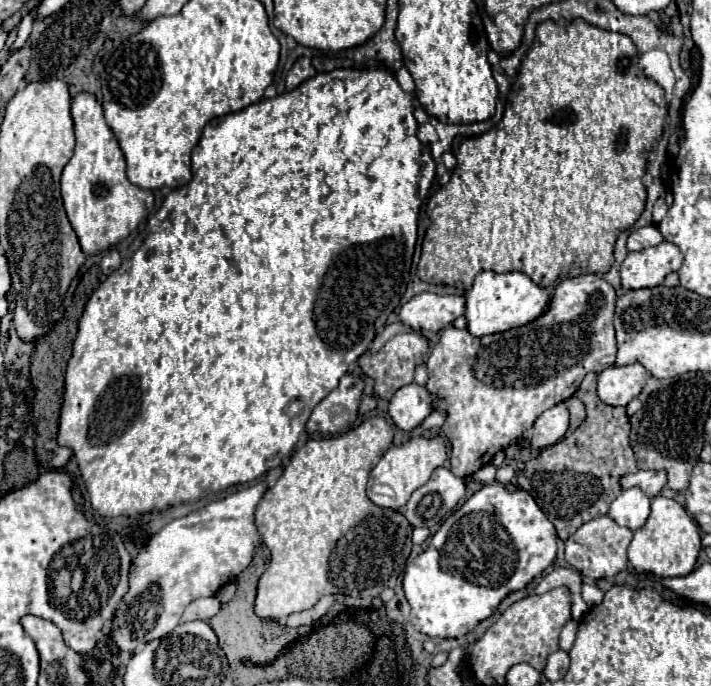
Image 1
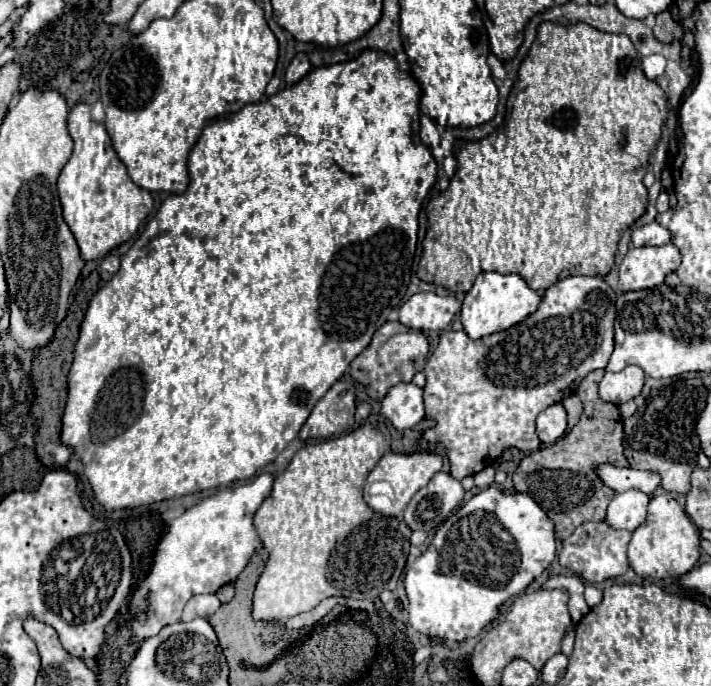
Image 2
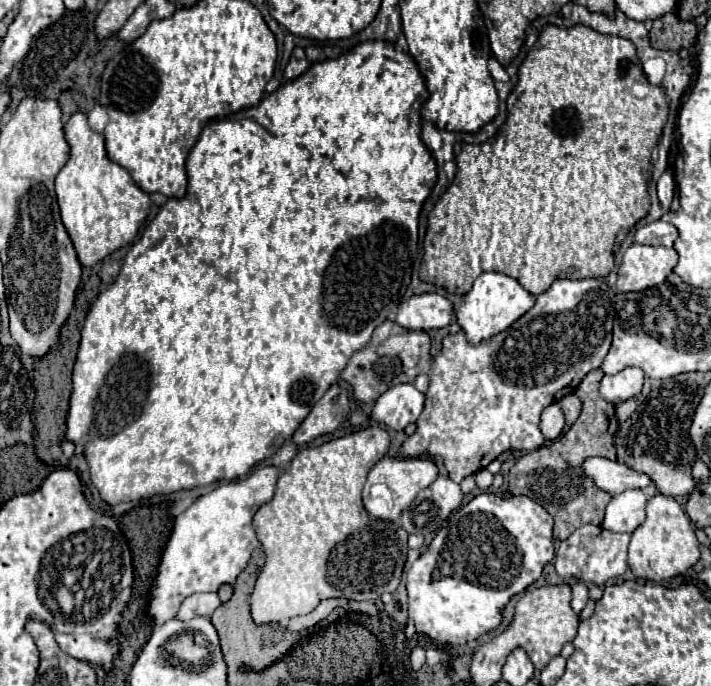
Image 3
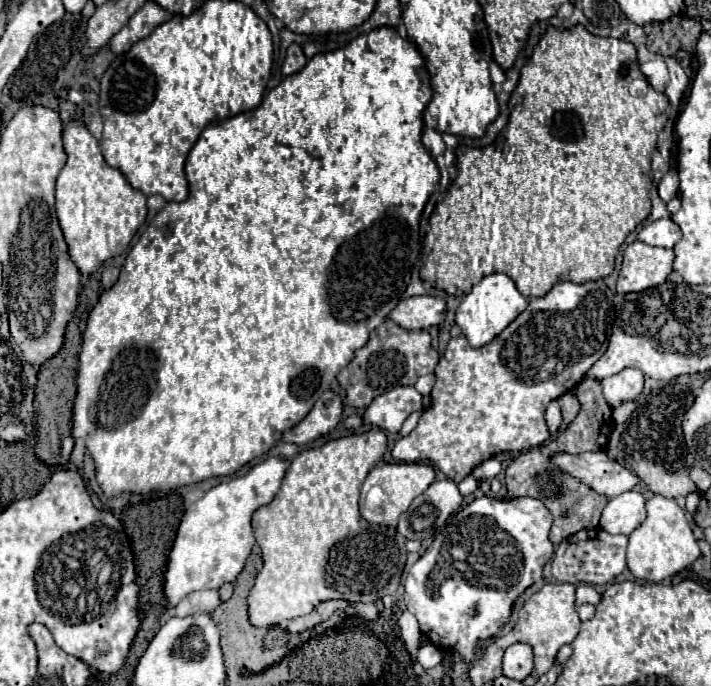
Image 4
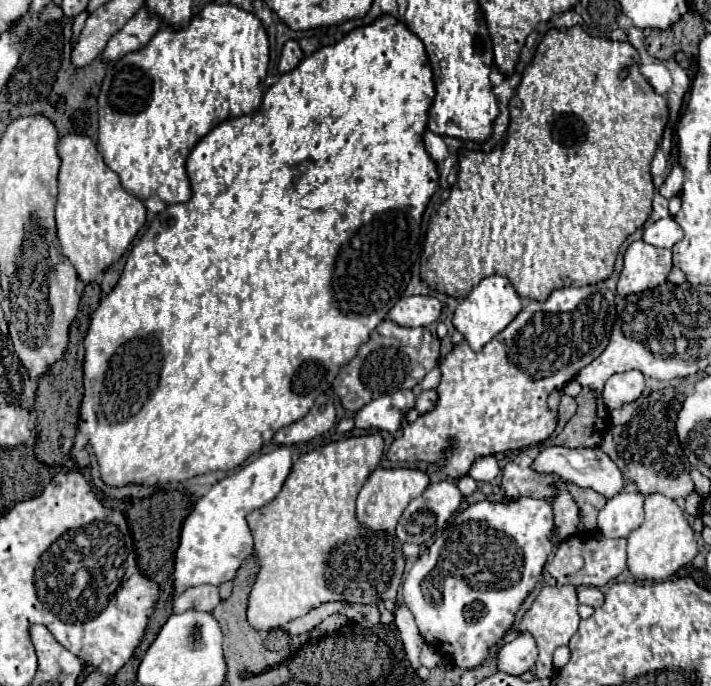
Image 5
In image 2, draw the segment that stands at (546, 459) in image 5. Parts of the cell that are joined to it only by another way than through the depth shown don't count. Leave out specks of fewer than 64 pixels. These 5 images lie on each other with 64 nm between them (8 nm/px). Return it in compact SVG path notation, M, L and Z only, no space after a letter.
M598 464L596 474L602 480L602 484L612 488L614 492L626 492L630 488L636 488L636 490L650 494L652 490L656 490L660 486L660 476L656 476L654 472L618 468L612 464Z

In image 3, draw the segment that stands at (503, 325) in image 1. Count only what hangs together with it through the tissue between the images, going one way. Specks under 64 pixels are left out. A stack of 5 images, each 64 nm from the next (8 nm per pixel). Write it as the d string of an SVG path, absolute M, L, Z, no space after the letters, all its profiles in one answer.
M484 272L474 282L472 290L464 294L460 308L456 310L456 320L464 330L470 344L480 344L494 334L506 330L512 322L516 322L524 312L528 312L534 304L534 296L526 292L514 278L498 272Z

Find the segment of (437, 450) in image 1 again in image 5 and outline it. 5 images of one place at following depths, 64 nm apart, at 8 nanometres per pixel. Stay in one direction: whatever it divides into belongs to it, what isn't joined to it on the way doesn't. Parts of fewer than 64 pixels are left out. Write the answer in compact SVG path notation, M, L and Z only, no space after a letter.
M376 468L368 482L362 486L358 500L356 500L356 520L370 528L370 530L382 530L382 532L394 532L398 518L402 516L404 508L410 504L410 500L414 500L416 496L420 496L426 486L430 484L426 472L422 470L410 470L410 468L398 468L398 470L384 470L384 468Z

